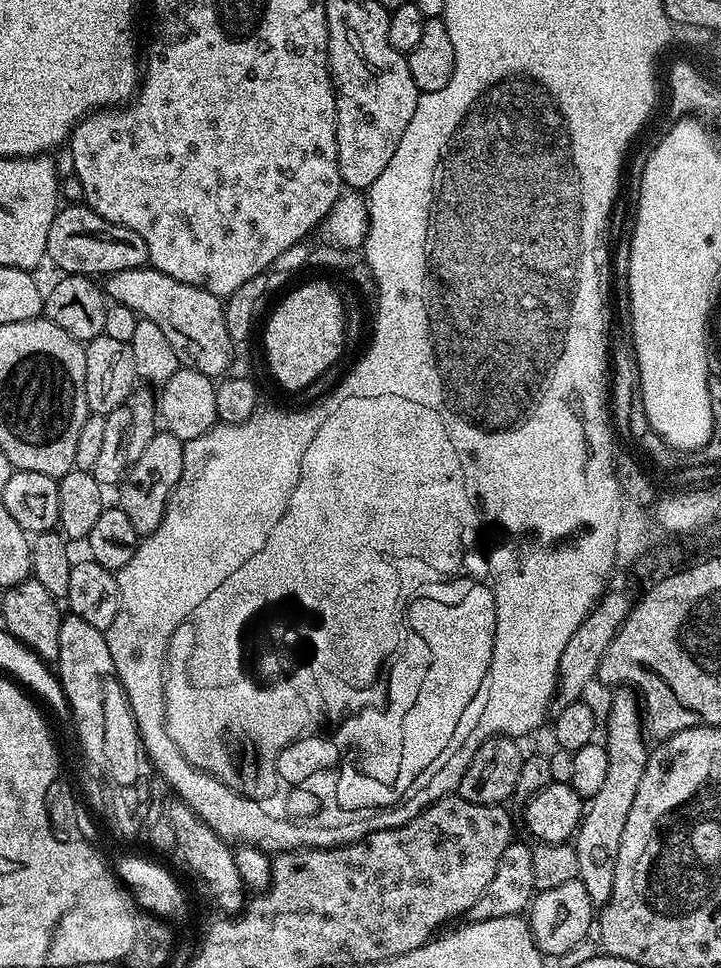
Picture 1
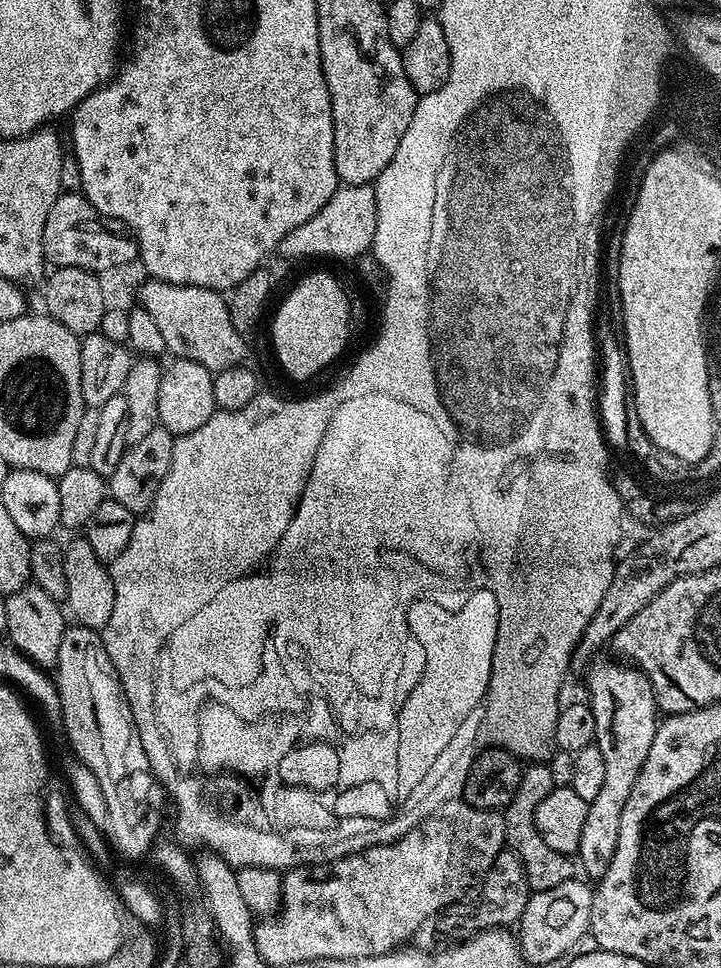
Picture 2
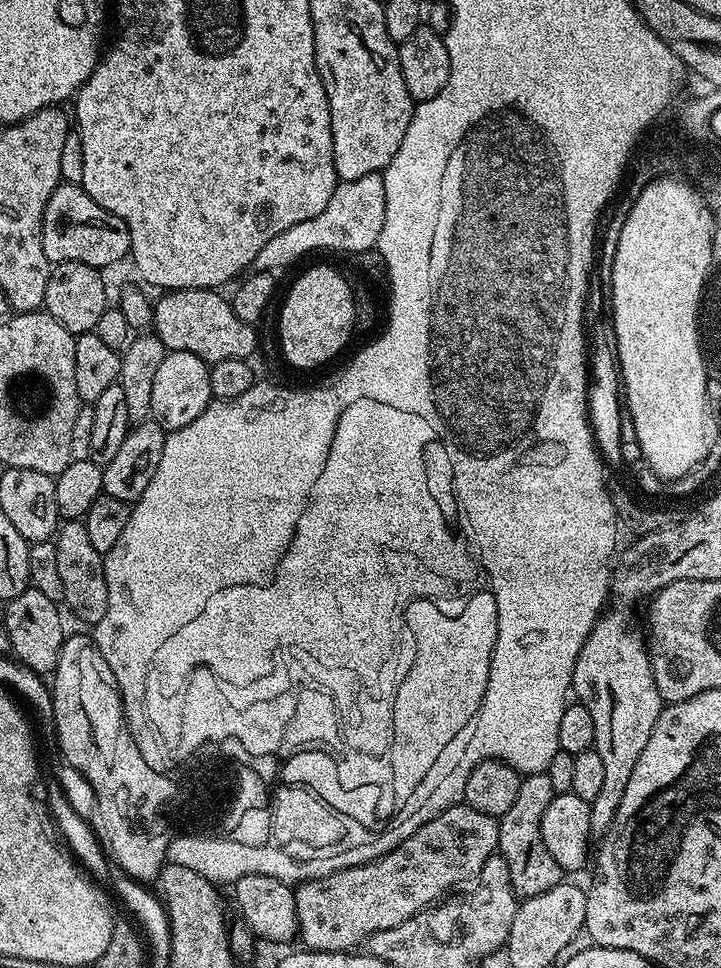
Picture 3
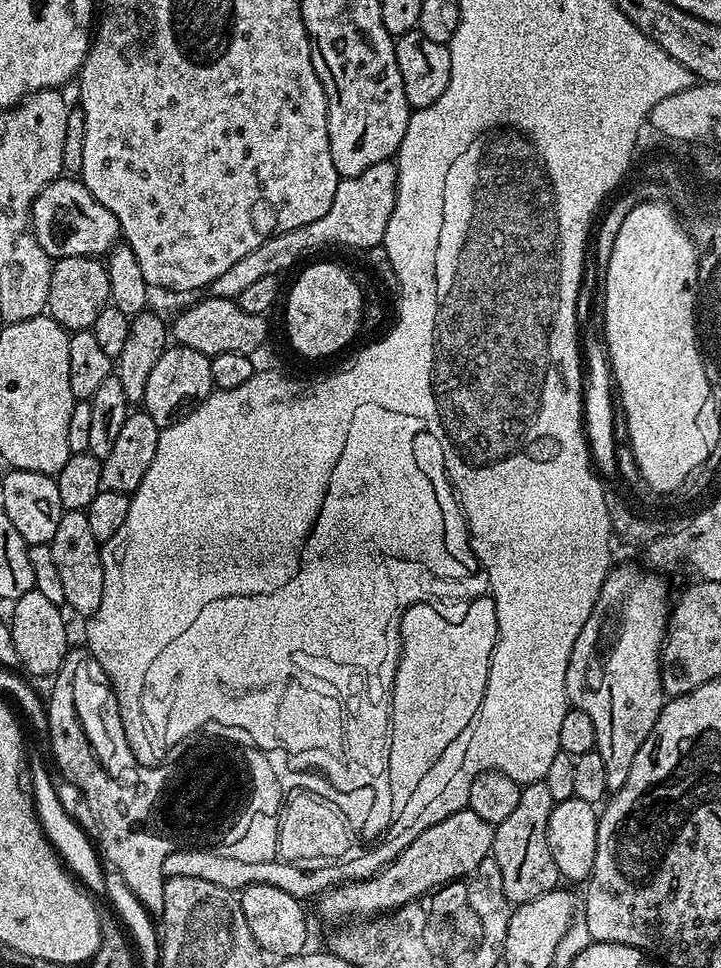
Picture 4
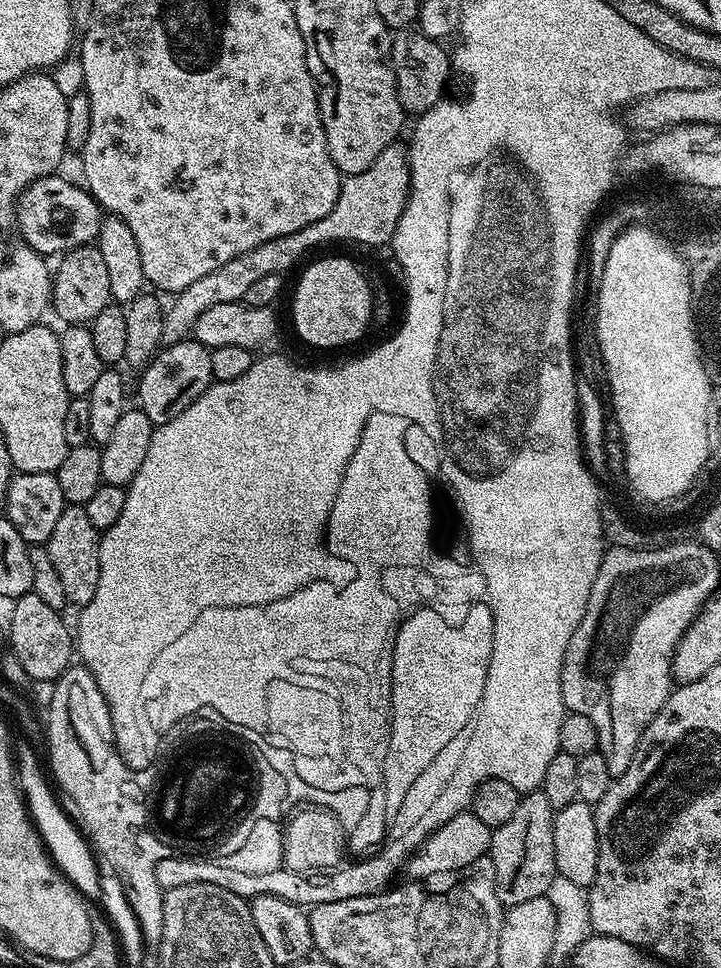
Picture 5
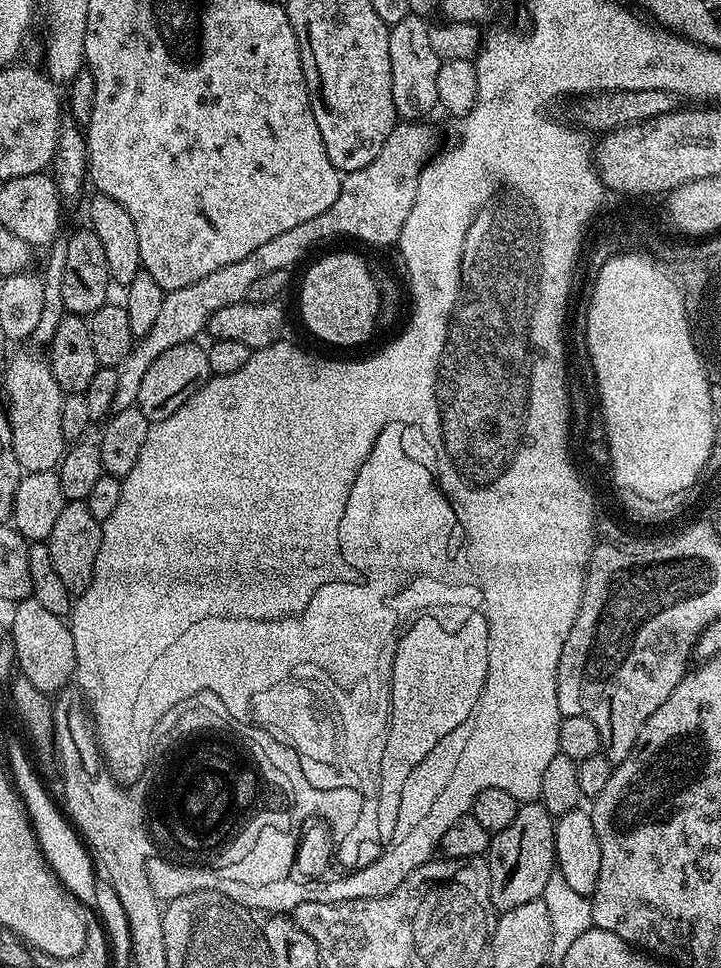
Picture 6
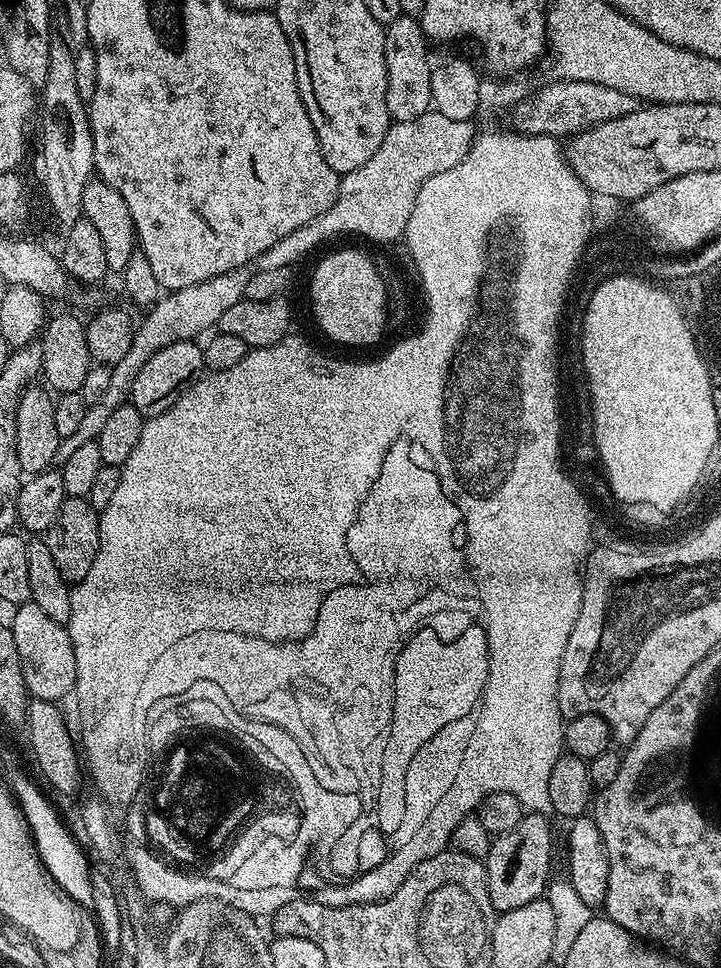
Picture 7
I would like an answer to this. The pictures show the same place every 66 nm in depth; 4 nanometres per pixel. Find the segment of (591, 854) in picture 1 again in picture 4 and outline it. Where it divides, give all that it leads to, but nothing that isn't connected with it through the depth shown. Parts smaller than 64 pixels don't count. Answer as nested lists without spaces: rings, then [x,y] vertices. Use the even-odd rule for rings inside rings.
[[[623,568],[616,572],[600,590],[574,650],[566,666],[566,694],[571,707],[590,714],[594,722],[596,735],[595,751],[602,754],[606,762],[606,778],[609,789],[615,790],[626,782],[630,774],[630,762],[638,754],[638,746],[646,742],[658,714],[666,703],[666,693],[660,681],[660,653],[664,638],[668,635],[668,617],[670,615],[670,596],[662,586],[660,577],[644,576],[636,568]]]

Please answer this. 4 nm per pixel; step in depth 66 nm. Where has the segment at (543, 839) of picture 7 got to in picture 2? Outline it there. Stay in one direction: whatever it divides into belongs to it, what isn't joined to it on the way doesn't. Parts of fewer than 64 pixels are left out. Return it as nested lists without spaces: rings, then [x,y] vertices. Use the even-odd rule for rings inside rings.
[[[547,762],[529,763],[520,773],[518,790],[514,790],[514,798],[510,798],[510,802],[502,810],[504,817],[504,839],[510,851],[518,854],[518,858],[522,862],[522,870],[526,874],[526,882],[532,892],[554,890],[554,886],[562,886],[562,882],[571,880],[574,876],[574,872],[572,872],[572,864],[574,868],[573,857],[558,854],[558,850],[553,850],[551,846],[546,846],[546,841],[543,840],[542,834],[538,834],[538,826],[536,825],[538,802],[542,802],[542,798],[546,798],[546,794],[550,794],[557,787],[558,785],[554,782],[554,774],[550,774],[550,766]]]

